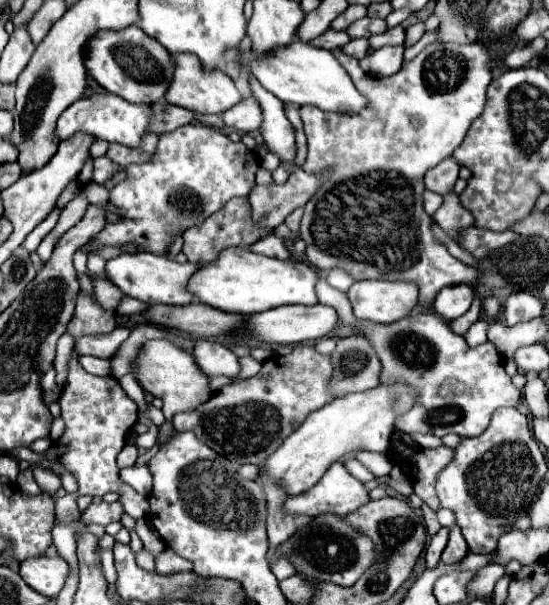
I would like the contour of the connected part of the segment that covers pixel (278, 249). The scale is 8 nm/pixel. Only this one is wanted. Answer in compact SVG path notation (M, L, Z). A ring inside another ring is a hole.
M274 234L270 238L258 240L256 244L250 246L250 250L256 252L256 254L264 254L264 256L270 256L270 258L278 258L278 260L288 260L290 258L290 254L286 252L282 240L278 236L274 236Z

